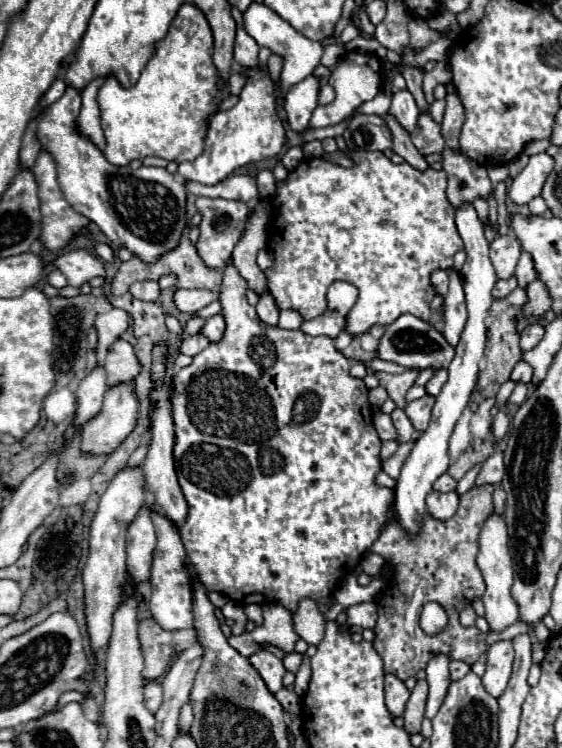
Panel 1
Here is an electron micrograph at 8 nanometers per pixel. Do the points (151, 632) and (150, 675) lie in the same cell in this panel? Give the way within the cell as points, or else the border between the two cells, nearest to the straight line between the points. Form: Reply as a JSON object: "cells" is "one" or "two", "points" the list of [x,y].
{"cells":"one","points":[[154,653]]}

